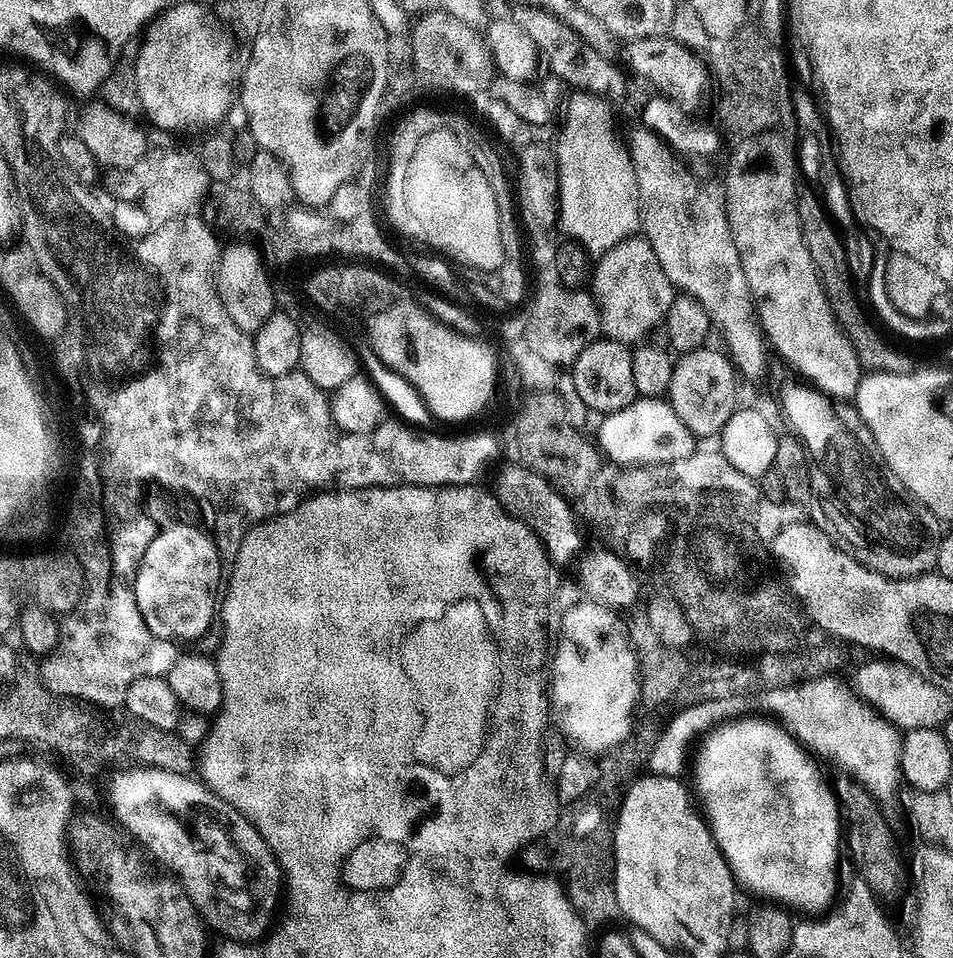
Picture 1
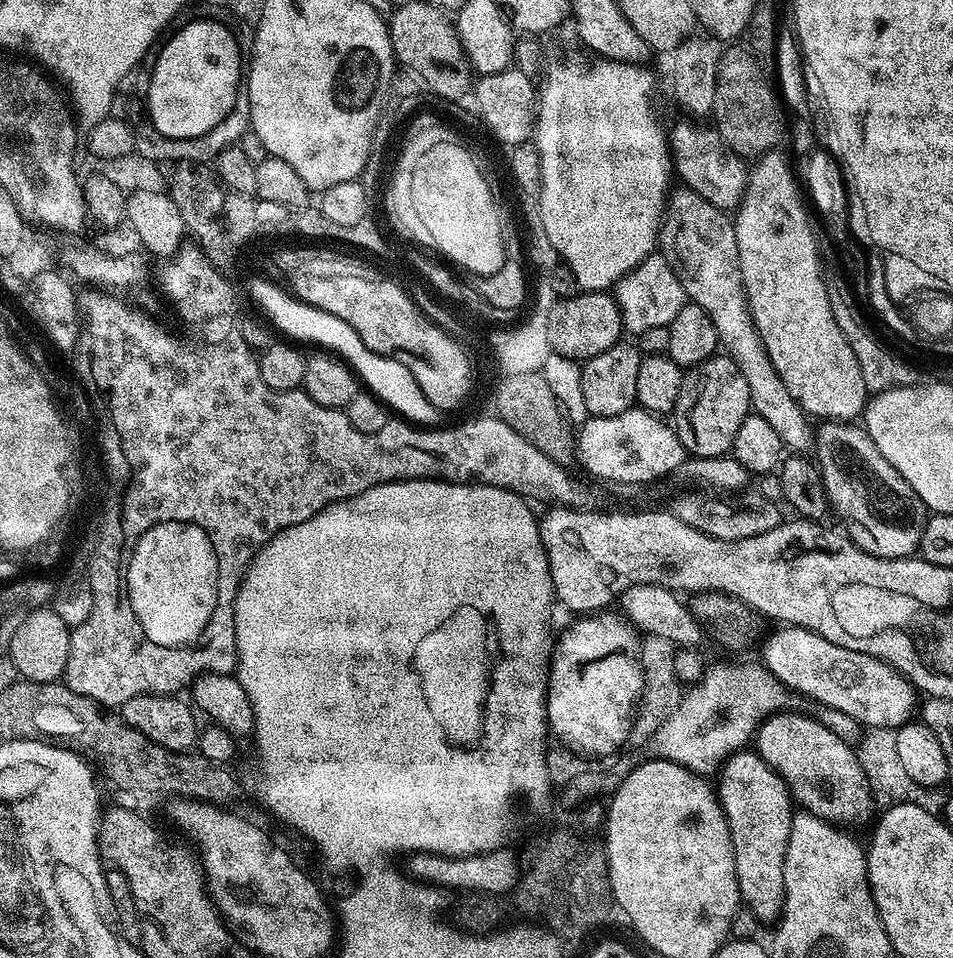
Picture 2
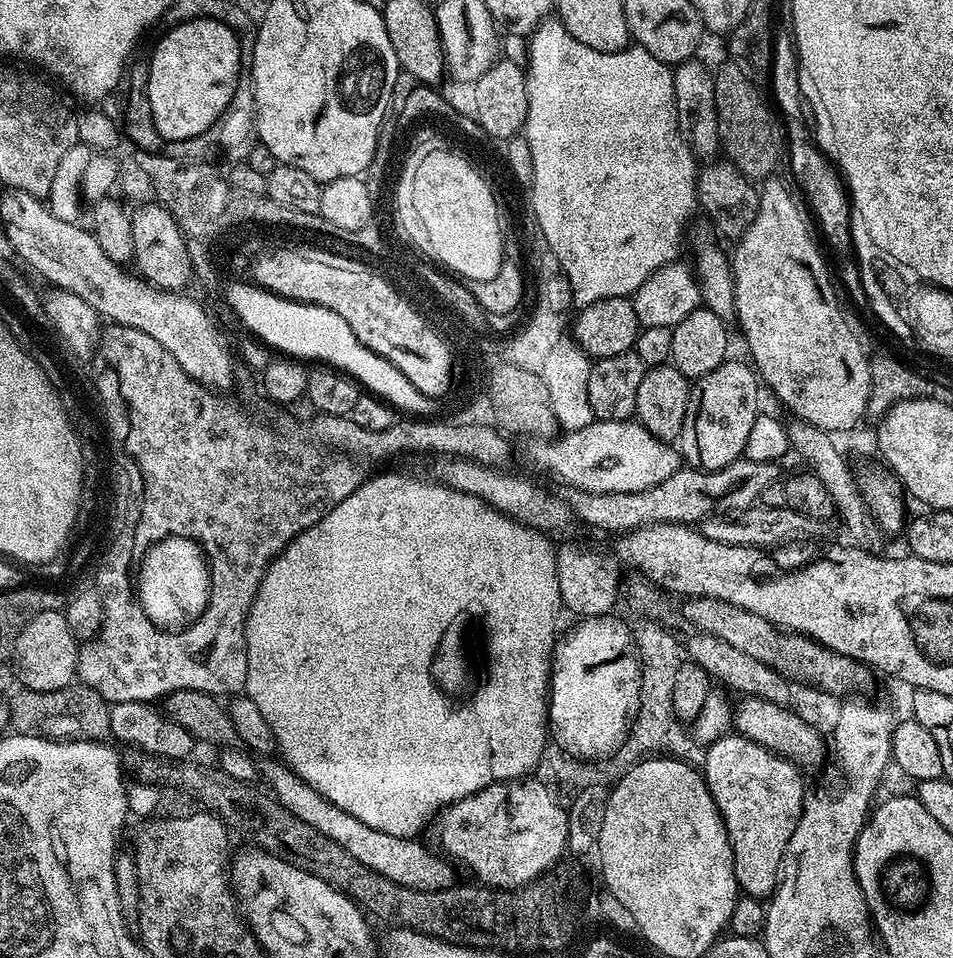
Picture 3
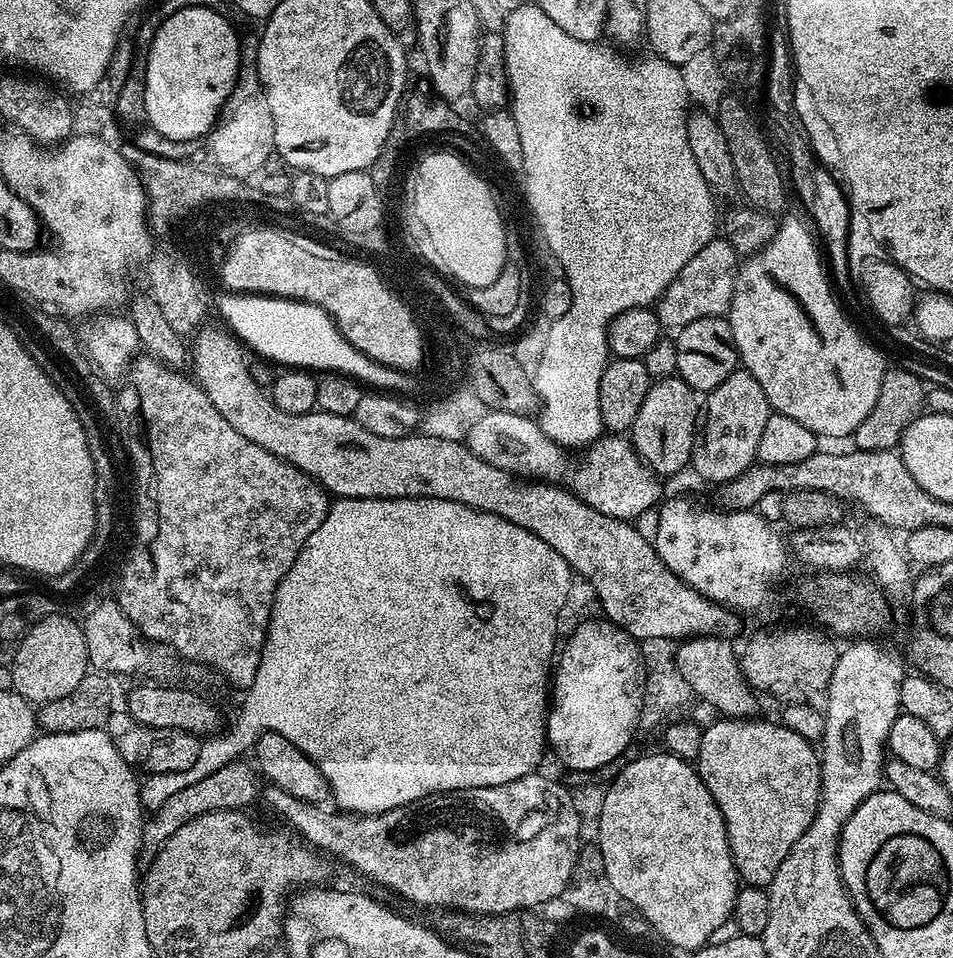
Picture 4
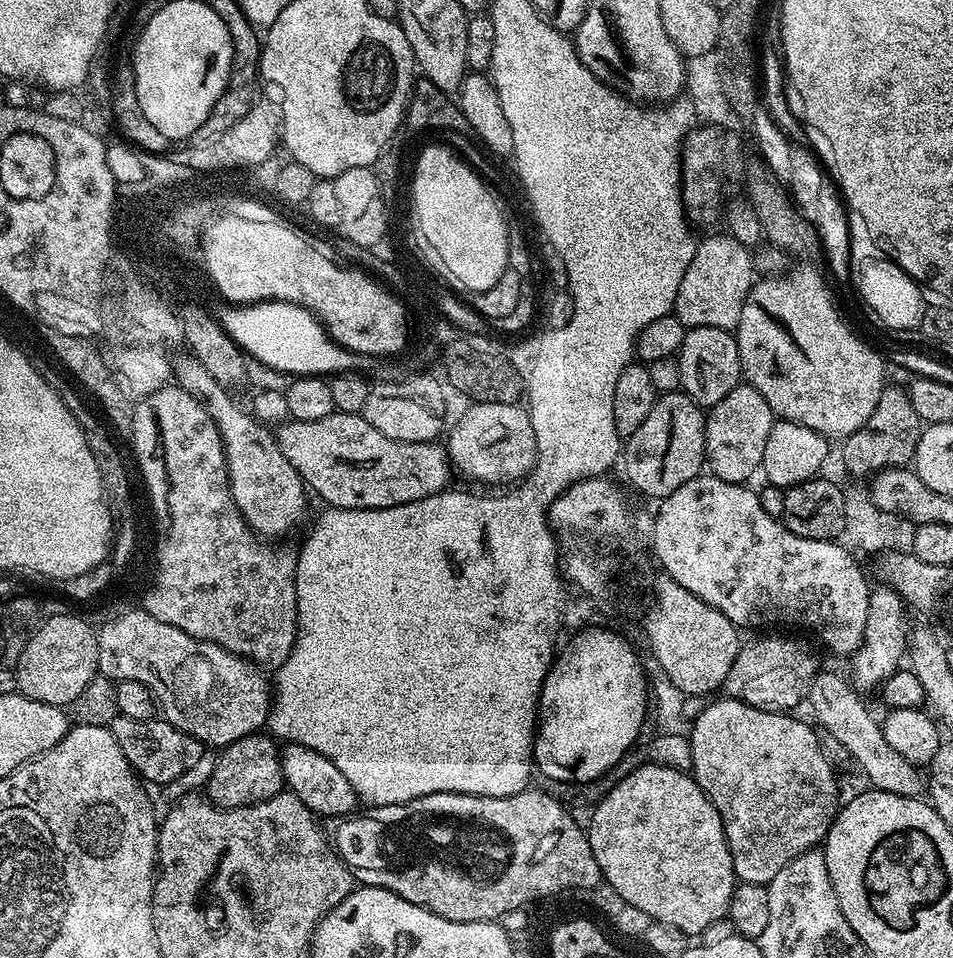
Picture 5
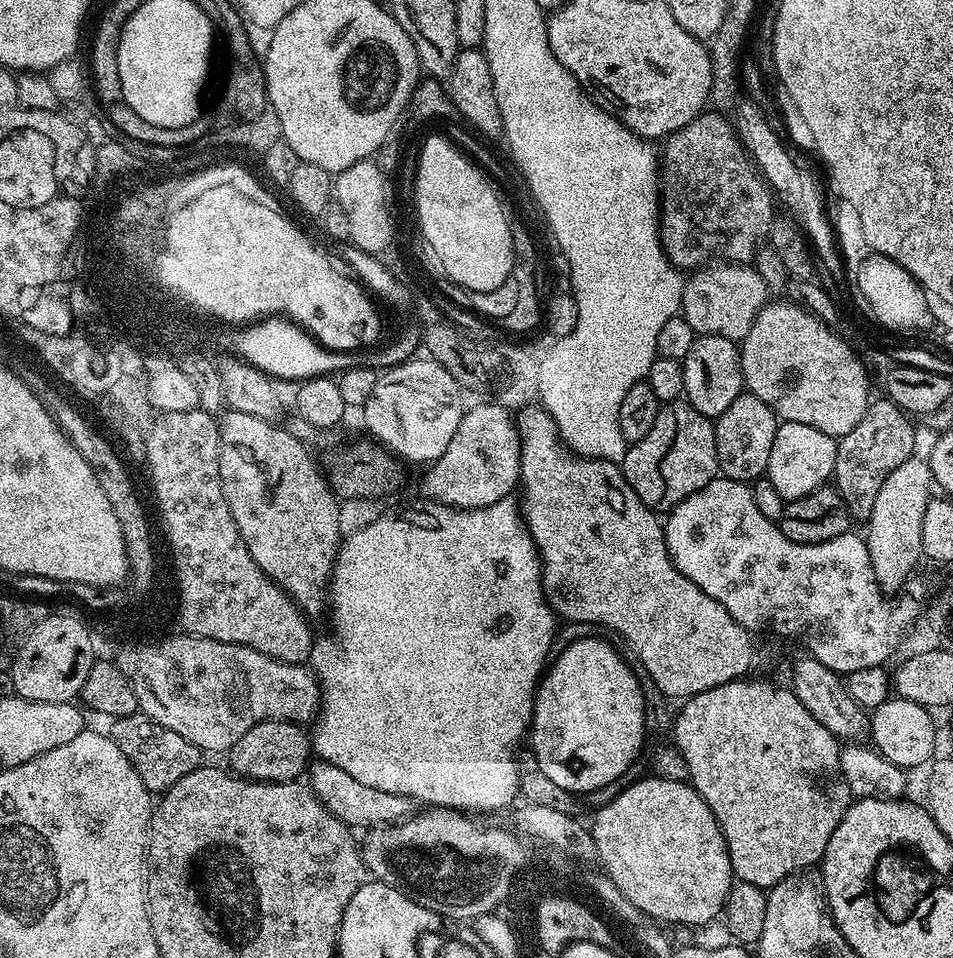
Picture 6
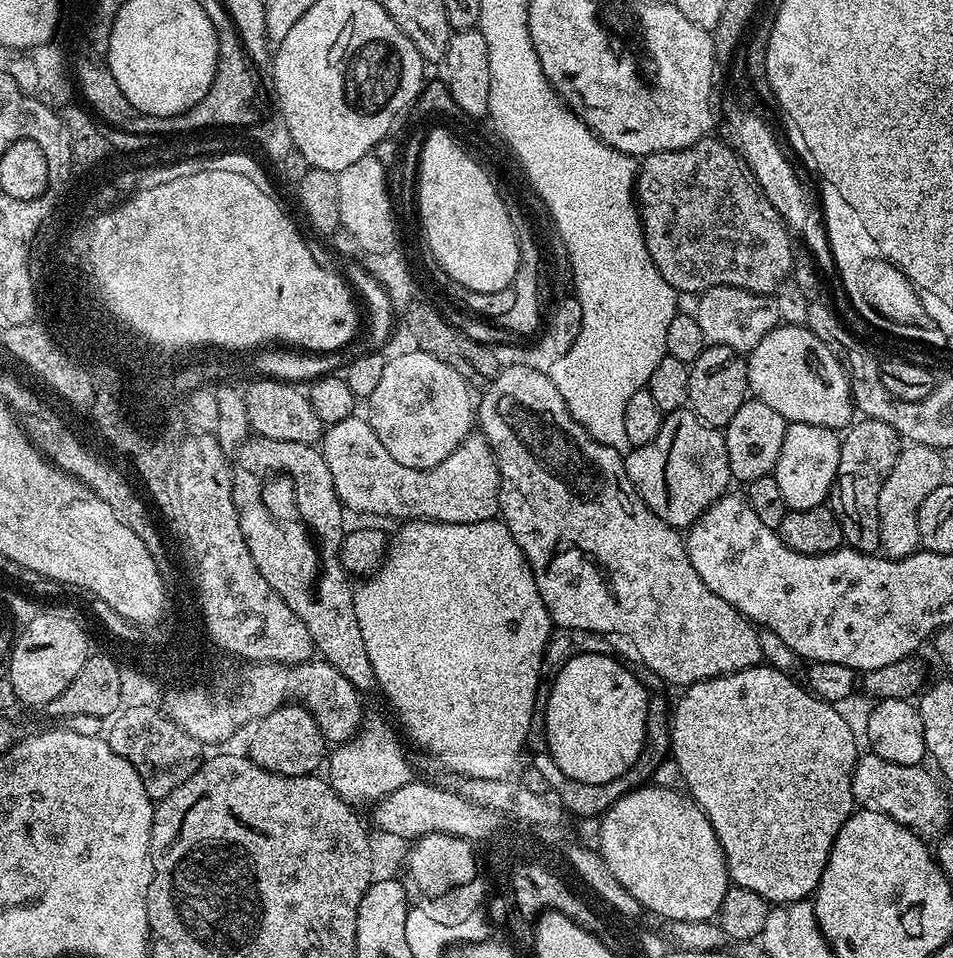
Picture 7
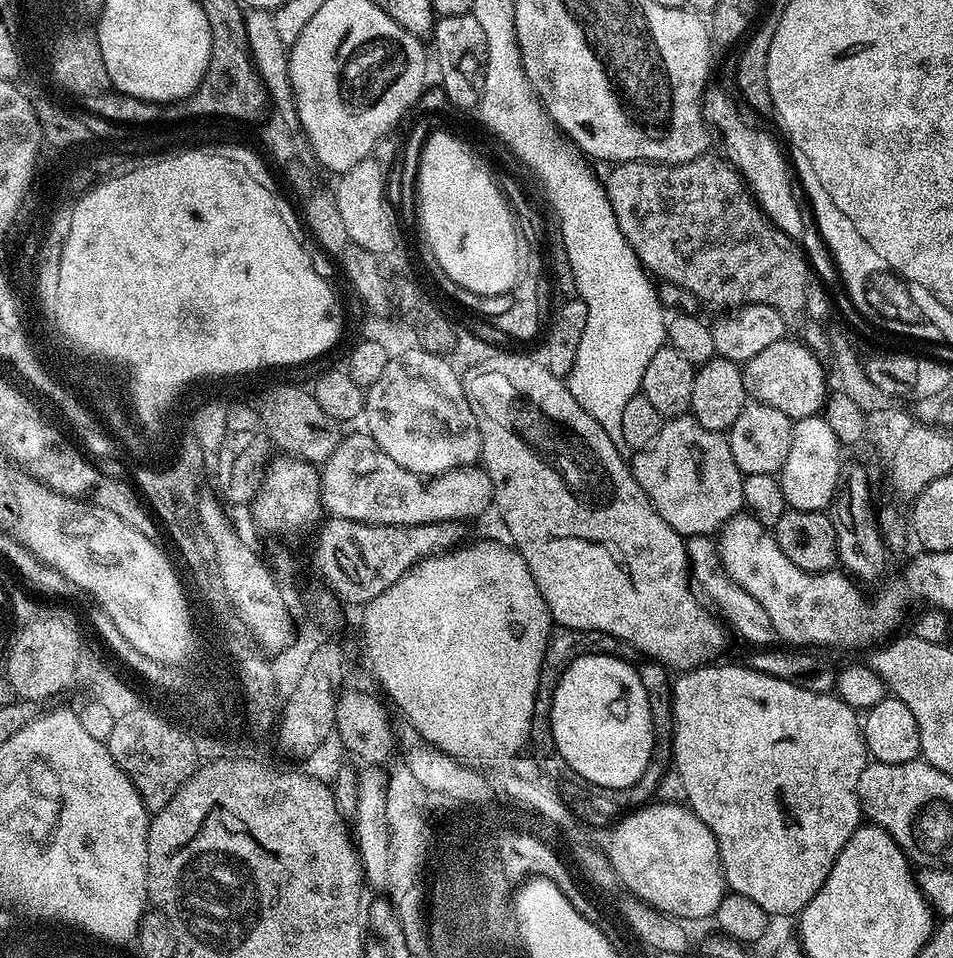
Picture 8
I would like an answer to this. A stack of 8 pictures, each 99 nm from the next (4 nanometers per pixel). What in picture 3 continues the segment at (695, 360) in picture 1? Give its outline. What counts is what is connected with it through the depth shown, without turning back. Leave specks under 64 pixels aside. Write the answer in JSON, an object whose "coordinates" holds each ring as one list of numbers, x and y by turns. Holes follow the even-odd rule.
{"coordinates":[[729,358,724,361,723,364,719,364,714,370,710,370,710,374,705,376,695,377,694,383,688,389,688,401,686,402,686,418,684,419,684,425,680,431,680,438,678,441,678,451,682,457,685,465,694,468,704,468,706,471,710,470,722,470,726,466,730,466,730,462,741,459,744,455,744,447,746,446,746,438,750,435,750,430,754,426,754,418,761,415,762,408,760,408,760,388,762,392,762,384,758,379,757,373,754,371,751,363,745,362,743,364,740,360,735,358]]}

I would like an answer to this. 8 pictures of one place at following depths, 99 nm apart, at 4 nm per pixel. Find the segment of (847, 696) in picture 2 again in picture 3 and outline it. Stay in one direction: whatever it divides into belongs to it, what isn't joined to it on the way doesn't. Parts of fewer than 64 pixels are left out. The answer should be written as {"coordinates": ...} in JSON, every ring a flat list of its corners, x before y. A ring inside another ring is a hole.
{"coordinates":[[709,596,688,598,683,603,680,612,684,615,686,623,693,624,692,628,697,633,720,638,766,666,775,668,793,681,805,681,839,698,844,696,843,692,859,693,856,691,868,684,870,672,861,661,851,660,848,656,831,652,830,649,808,639,807,636,778,630,769,620,758,614,750,614,750,610,742,610,742,606,734,606,730,602,722,602]]}

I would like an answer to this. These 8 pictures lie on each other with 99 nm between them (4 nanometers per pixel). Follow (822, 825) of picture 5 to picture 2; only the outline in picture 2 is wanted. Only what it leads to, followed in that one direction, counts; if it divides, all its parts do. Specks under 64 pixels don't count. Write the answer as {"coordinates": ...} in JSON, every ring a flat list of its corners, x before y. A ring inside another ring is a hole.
{"coordinates":[[755,751,733,752,719,769,718,799,730,826,734,866,738,878,738,890,743,907,756,915,761,925,768,926,779,921,784,911,784,855,792,829,794,801,784,780]]}

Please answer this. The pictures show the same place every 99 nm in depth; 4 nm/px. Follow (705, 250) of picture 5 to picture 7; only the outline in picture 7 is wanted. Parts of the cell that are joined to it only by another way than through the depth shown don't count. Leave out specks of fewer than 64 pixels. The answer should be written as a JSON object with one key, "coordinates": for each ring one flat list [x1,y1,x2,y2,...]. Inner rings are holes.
{"coordinates":[[714,286,699,293,694,309,698,326,702,329,705,341,718,346,730,346,730,350,747,354,758,346,758,342,770,334,781,323,778,306,771,295,763,296,750,290,742,290,734,286]]}

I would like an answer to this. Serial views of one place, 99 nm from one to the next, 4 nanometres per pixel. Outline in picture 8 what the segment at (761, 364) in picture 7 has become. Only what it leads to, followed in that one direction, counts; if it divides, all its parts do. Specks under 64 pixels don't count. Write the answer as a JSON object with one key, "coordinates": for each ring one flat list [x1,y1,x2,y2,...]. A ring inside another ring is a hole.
{"coordinates":[[785,338,774,342,774,346,766,346,762,354,754,354,754,358,743,365,744,385,755,403,774,406,795,422,815,416,825,407,830,387,824,377,824,368,825,365,805,343,796,338]]}

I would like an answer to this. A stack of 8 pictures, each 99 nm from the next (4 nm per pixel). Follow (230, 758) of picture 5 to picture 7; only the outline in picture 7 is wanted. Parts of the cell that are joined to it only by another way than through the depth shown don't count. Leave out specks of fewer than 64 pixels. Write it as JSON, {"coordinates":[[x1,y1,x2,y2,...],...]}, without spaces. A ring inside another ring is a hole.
{"coordinates":[[286,703,283,707,266,714,251,729,252,741,247,755,257,764,283,776,311,776,319,764,326,760,326,741,319,732,318,723,300,703]]}

